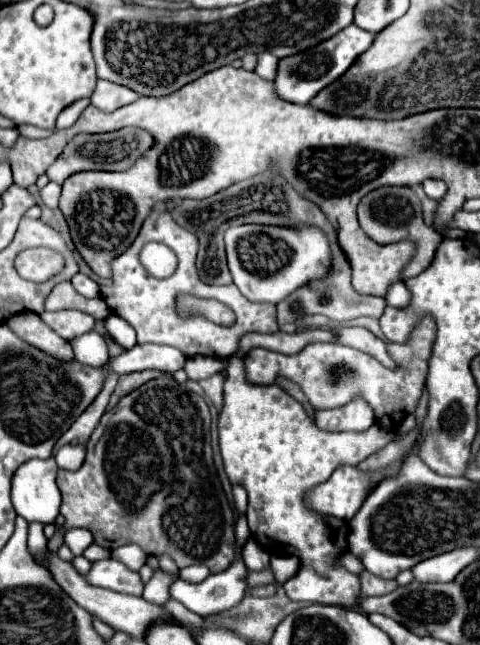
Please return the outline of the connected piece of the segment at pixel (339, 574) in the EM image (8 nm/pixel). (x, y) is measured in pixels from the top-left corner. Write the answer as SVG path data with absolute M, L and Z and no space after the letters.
M243 352L229 357L226 368L226 379L224 383L224 405L219 414L219 450L223 458L223 466L227 472L229 482L235 486L243 486L249 496L249 508L247 508L247 522L253 538L267 550L287 550L287 554L295 554L301 560L299 572L283 584L287 596L291 600L299 602L319 602L319 604L345 604L353 606L359 596L359 578L357 574L351 574L337 566L337 560L341 552L347 550L347 536L349 525L344 520L330 517L323 518L313 512L305 512L303 506L303 494L325 482L333 470L337 470L339 464L357 466L361 460L371 456L373 452L381 450L387 442L391 442L393 432L387 432L373 424L365 432L323 432L315 426L313 420L305 414L303 406L293 400L287 392L283 392L279 386L255 386L245 380L243 372Z

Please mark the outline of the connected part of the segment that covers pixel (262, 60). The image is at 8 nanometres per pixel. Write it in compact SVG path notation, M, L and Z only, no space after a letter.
M257 54L255 74L259 74L265 80L273 80L275 78L275 68L277 68L277 58L273 58L271 54Z

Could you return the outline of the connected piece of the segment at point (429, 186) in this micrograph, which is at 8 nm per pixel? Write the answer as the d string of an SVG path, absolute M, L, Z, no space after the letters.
M433 178L425 180L421 186L423 186L425 194L427 194L429 198L437 200L437 202L443 198L443 194L445 194L445 190L447 190L447 186L445 186L445 182L443 182L443 180L433 180Z

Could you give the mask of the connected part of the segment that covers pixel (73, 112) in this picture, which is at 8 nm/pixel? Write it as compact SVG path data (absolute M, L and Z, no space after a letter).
M83 98L79 102L73 102L71 106L67 106L59 118L57 118L57 128L69 128L75 124L75 120L79 118L79 114L89 106L89 98Z

